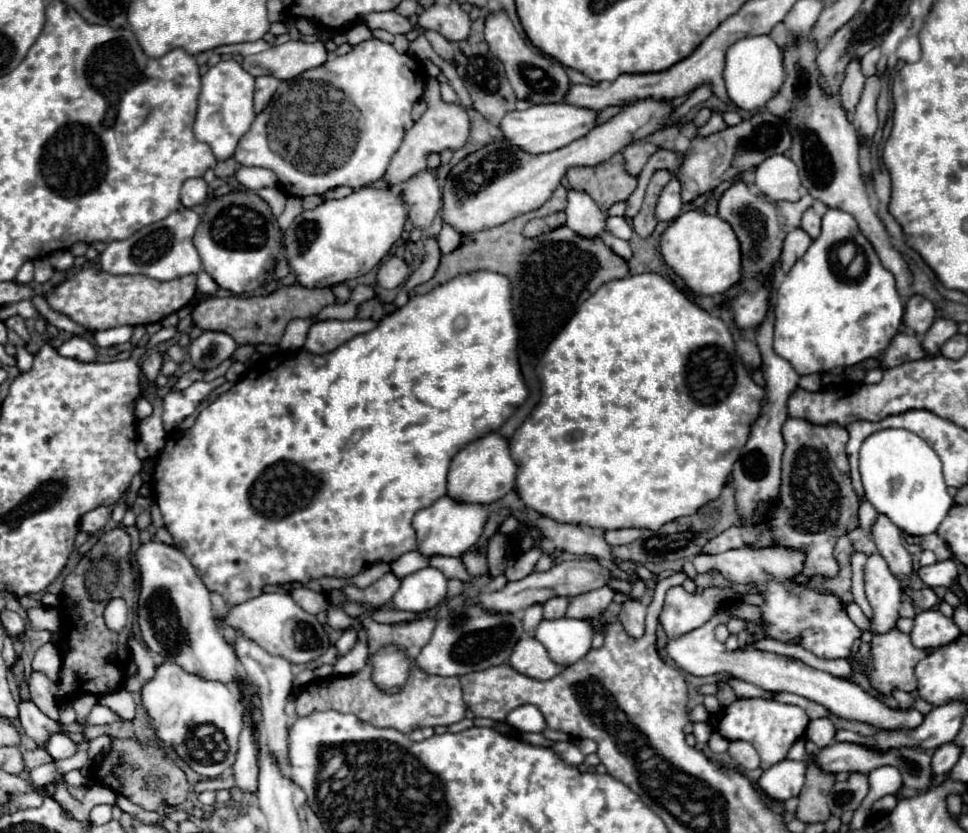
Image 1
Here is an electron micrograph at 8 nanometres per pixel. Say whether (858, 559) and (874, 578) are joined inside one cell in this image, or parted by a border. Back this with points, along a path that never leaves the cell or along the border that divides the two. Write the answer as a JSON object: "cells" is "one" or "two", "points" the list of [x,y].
{"cells":"two","points":[[867,556],[863,568],[863,580],[867,600],[869,601],[869,604],[871,605],[871,608],[874,612],[873,619],[870,619]]}

